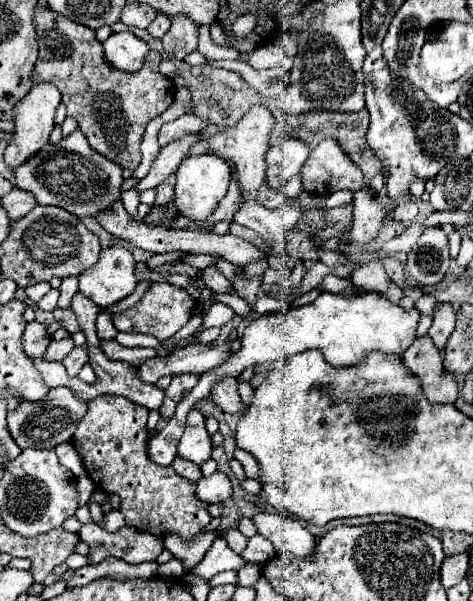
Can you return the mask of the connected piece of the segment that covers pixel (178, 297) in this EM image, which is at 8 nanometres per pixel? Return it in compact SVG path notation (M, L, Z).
M160 281L160 283L152 283L146 295L134 307L130 307L124 313L118 313L114 317L114 325L118 331L124 331L124 333L146 333L146 335L156 337L158 341L164 341L164 339L170 339L180 327L188 323L196 305L198 301L190 297L186 289L176 287L168 281Z

